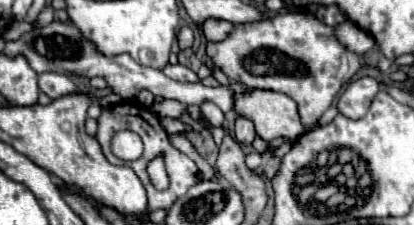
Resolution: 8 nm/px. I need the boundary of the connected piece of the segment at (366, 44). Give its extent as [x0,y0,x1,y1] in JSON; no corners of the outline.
[334,20,374,54]

